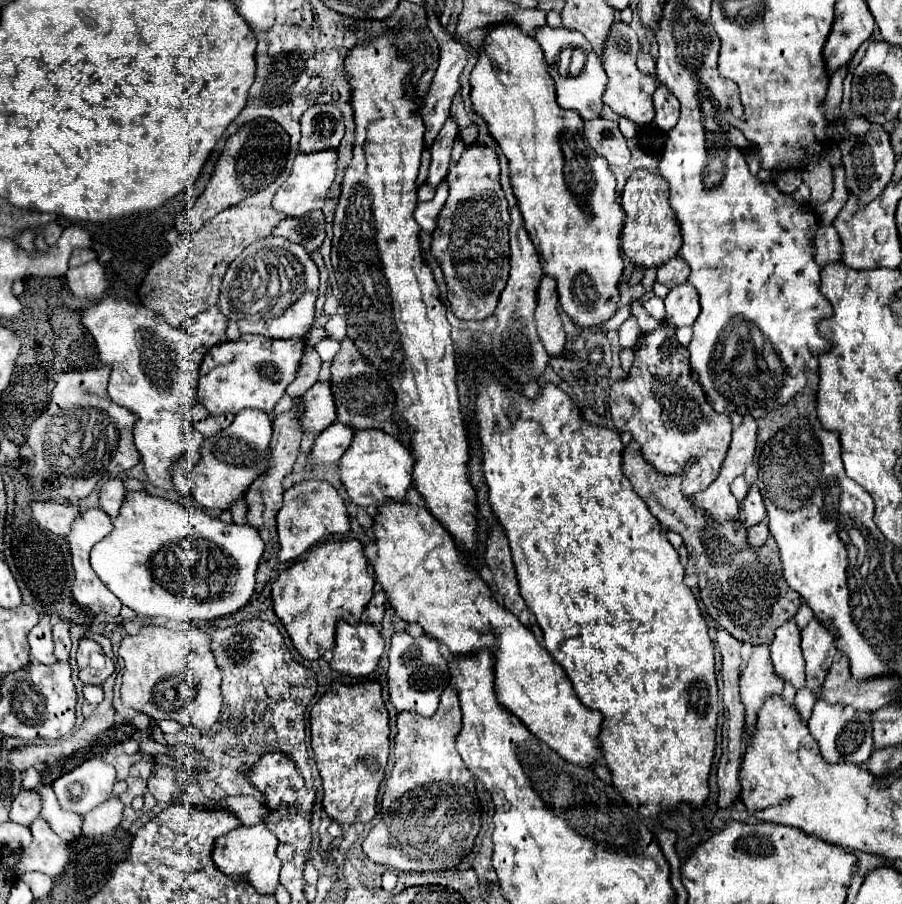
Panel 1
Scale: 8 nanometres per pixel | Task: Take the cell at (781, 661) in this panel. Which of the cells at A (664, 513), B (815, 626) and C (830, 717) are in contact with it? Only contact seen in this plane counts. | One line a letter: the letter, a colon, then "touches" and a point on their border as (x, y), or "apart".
A: touches (777, 628)
B: touches (804, 660)
C: apart

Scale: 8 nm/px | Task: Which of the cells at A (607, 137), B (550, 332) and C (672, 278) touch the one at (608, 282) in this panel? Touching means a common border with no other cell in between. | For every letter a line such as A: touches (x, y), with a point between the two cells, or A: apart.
A: touches (593, 149)
B: touches (556, 291)
C: apart

